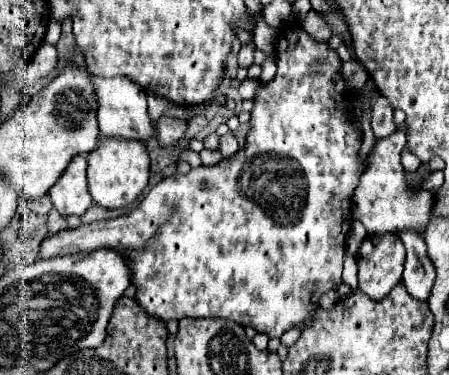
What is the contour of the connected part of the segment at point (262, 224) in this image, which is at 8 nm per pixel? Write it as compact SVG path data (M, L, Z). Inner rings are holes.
M284 23L278 29L278 43L276 43L276 63L278 71L276 77L268 83L260 81L254 97L254 109L252 109L252 119L250 119L250 131L246 135L244 147L240 147L238 153L234 153L228 159L222 159L220 165L214 165L214 169L192 169L188 175L170 175L164 177L158 185L150 189L150 193L144 197L144 201L130 211L124 217L118 219L108 219L92 225L80 225L76 229L64 229L60 233L48 235L40 243L38 259L50 259L58 255L72 255L72 253L82 253L82 251L92 251L100 247L114 247L114 249L124 249L128 257L132 257L132 283L138 287L136 301L144 307L144 311L164 323L168 321L180 321L180 319L230 319L240 325L250 325L258 333L266 333L270 339L272 337L282 337L282 333L298 327L304 329L306 325L312 323L314 313L318 309L318 299L326 291L338 291L338 287L344 283L342 281L342 259L346 255L346 239L352 229L352 197L354 189L360 183L360 177L364 173L366 161L360 159L360 147L362 147L362 131L354 127L352 123L352 95L348 93L348 83L342 77L342 61L338 53L330 49L330 45L324 41L316 41L310 37L300 25L290 25ZM314 61L324 61L324 73L320 77L310 77L310 65Z

